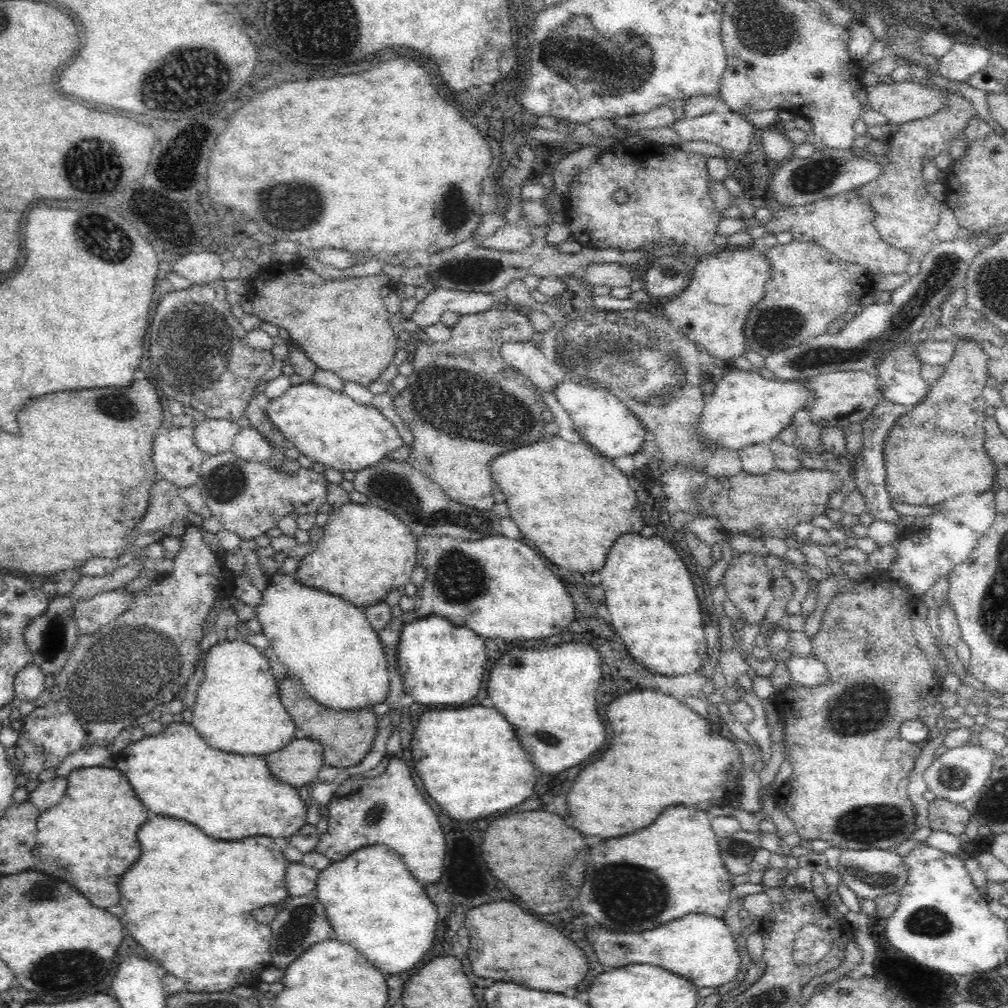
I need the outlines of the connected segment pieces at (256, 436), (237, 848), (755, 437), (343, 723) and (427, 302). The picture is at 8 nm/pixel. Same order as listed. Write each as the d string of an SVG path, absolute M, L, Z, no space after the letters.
M251 426L240 428L234 437L231 451L236 456L250 461L268 461L274 451L272 443Z
M156 816L138 830L142 858L126 870L120 880L120 904L116 912L130 936L166 970L184 982L188 992L225 992L236 986L259 982L260 974L272 966L271 928L252 918L252 908L284 908L288 897L285 884L287 858L269 836L248 836L242 840L214 840L200 828L166 816Z
M735 368L726 373L717 382L713 393L705 396L706 407L702 412L702 417L698 420L700 437L706 445L716 445L716 447L726 447L739 451L748 445L767 443L776 438L784 428L793 423L794 417L799 411L811 404L814 393L806 389L804 380L783 381L782 379L766 379L755 370L746 371Z
M289 676L277 681L280 700L296 725L296 739L311 739L323 747L325 764L336 768L353 767L371 752L378 730L377 714L372 707L358 710L332 710L309 696L301 682Z
M442 288L430 289L428 296L420 302L411 315L420 330L426 329L440 322L440 317L445 311L454 313L477 314L491 309L515 308L510 298L496 296L496 294L484 294L478 292L467 292L460 290L446 290Z

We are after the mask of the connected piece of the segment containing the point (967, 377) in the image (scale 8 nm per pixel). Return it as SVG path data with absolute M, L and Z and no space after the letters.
M956 339L954 342L956 344L956 352L952 355L951 361L945 364L942 376L929 388L926 399L907 414L904 414L894 423L890 432L886 434L886 444L884 444L885 481L889 497L894 502L905 502L906 504L912 504L912 506L930 505L934 507L935 504L942 504L948 498L956 496L956 494L960 496L964 494L982 494L984 491L995 490L996 465L994 465L992 457L986 452L986 447L984 446L985 428L983 427L984 420L986 420L985 409L987 407L983 396L983 388L986 386L986 378L988 377L988 355L985 354L982 346L975 344L972 340L969 342L969 340Z

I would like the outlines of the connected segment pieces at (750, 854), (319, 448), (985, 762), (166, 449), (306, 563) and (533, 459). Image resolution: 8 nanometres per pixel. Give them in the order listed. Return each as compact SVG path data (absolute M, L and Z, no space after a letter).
M742 829L728 838L718 838L720 854L729 875L746 875L750 862L761 848L760 836Z
M311 380L291 384L281 398L270 399L265 409L266 416L280 429L286 440L298 448L300 454L320 462L325 468L358 472L378 464L404 444L394 424L384 416L385 409L377 404L357 404L345 393L333 392Z
M970 744L970 746L952 748L946 750L939 758L935 758L931 766L926 768L922 777L928 785L928 791L934 793L937 798L962 805L966 800L979 794L991 776L996 758L997 754L981 745L973 746Z
M196 421L190 426L174 427L169 426L167 430L159 432L154 439L152 450L152 462L156 469L156 474L159 478L169 480L174 486L188 487L195 484L198 480L202 462L204 462L209 454L198 449L194 442L194 425Z
M350 502L329 511L323 530L314 552L299 561L294 574L303 586L329 592L365 608L384 601L389 592L410 581L417 566L417 537L394 514L374 504Z
M542 437L528 446L518 446L508 454L490 462L490 475L498 483L506 497L510 517L532 540L540 552L568 572L596 572L604 566L610 546L620 534L640 533L644 528L644 516L636 499L634 486L630 486L628 475L620 471L612 460L584 443L571 443L562 437Z

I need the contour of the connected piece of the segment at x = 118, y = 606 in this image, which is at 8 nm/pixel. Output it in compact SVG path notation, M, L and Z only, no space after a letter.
M116 589L102 591L87 599L78 599L73 606L73 617L80 635L92 634L118 618L134 604L136 592Z

